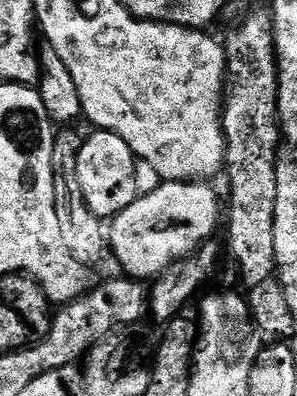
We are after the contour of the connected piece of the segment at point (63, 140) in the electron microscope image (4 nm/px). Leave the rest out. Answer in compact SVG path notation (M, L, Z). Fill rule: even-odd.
M63 129L55 136L55 204L57 205L57 221L61 221L61 233L65 237L65 245L73 249L73 255L82 263L96 265L109 255L109 235L105 230L104 220L98 219L89 209L85 197L81 193L81 185L77 181L77 157L83 148L84 136L78 135L75 129Z

